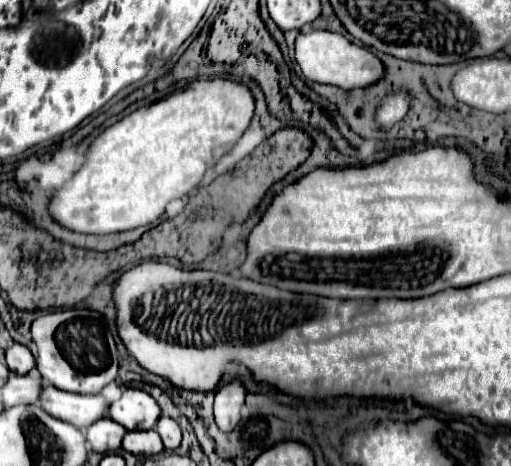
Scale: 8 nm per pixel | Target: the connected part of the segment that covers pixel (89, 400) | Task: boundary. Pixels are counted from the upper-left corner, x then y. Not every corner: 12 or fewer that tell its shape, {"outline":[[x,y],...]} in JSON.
{"outline":[[43,383],[43,411],[81,431],[105,417],[101,395],[67,393]]}

